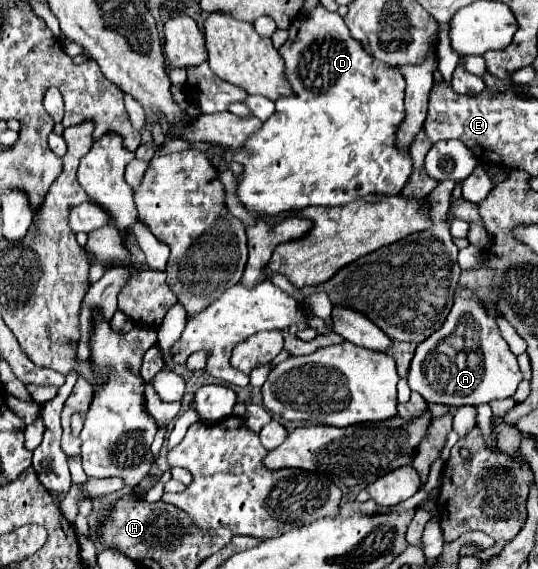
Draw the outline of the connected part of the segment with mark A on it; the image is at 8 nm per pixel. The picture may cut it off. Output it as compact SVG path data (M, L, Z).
M458 287L454 305L444 325L416 347L408 369L408 385L428 403L446 405L480 405L494 399L512 397L522 373L516 355L502 339L494 317L488 315L484 303L476 299L476 291Z

